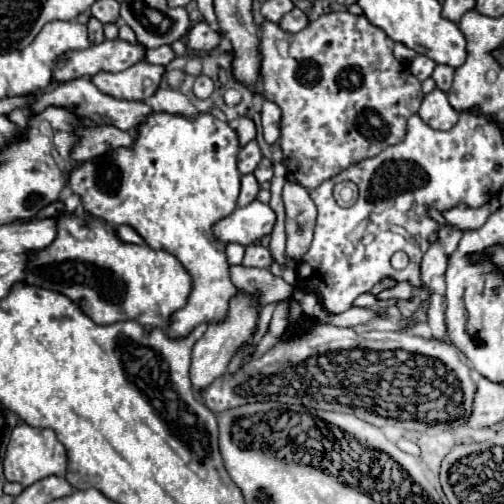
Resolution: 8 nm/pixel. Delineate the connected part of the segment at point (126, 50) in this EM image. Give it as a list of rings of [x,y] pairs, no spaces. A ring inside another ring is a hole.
[[[103,40],[101,44],[93,44],[87,50],[81,52],[69,52],[67,56],[63,56],[61,60],[57,60],[57,68],[55,68],[55,80],[59,82],[69,82],[71,78],[83,78],[83,76],[95,76],[97,72],[121,72],[137,62],[141,62],[145,58],[147,48],[141,42],[125,42],[125,40]]]

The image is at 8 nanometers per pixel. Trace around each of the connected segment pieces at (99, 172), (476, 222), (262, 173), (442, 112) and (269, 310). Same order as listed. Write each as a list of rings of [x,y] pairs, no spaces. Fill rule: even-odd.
[[[151,112],[151,114],[147,116],[147,120],[145,120],[143,124],[137,126],[135,142],[133,142],[131,148],[109,150],[109,152],[105,152],[103,156],[93,158],[93,160],[87,160],[87,162],[83,162],[83,164],[79,164],[79,166],[75,166],[75,168],[71,170],[71,176],[69,176],[69,182],[67,182],[67,184],[71,186],[71,190],[73,190],[77,196],[81,196],[81,206],[83,206],[85,212],[89,212],[91,216],[103,218],[103,220],[109,222],[109,224],[129,224],[129,226],[133,226],[133,228],[145,238],[145,242],[147,242],[153,250],[167,250],[167,252],[171,252],[171,254],[185,266],[185,270],[193,276],[193,290],[191,290],[191,294],[189,294],[189,302],[187,302],[185,308],[181,308],[181,310],[177,310],[177,312],[173,314],[171,326],[165,330],[167,336],[173,336],[173,338],[177,338],[177,336],[187,336],[187,334],[189,334],[197,324],[201,324],[201,322],[217,322],[217,320],[223,320],[223,318],[225,318],[225,312],[227,312],[229,298],[237,292],[237,288],[233,286],[233,282],[231,282],[231,278],[229,278],[229,264],[227,264],[227,256],[225,256],[225,244],[221,244],[221,240],[217,240],[217,238],[213,236],[213,232],[209,232],[209,228],[211,228],[217,220],[221,220],[221,216],[229,216],[229,212],[233,212],[233,208],[237,206],[237,196],[239,196],[239,192],[237,192],[237,182],[241,180],[241,174],[239,174],[239,170],[237,170],[237,152],[239,152],[237,130],[231,128],[229,122],[219,120],[219,118],[215,118],[213,114],[209,114],[209,112],[199,112],[195,118],[187,118],[187,116],[181,116],[181,114],[169,114],[169,112]]]
[[[493,198],[489,200],[485,206],[481,208],[463,208],[463,206],[455,206],[449,210],[443,210],[443,218],[461,230],[473,230],[473,228],[481,228],[481,224],[485,224],[485,220],[499,208],[499,200]]]
[[[263,158],[263,160],[259,162],[259,166],[255,168],[253,174],[255,174],[255,178],[259,180],[259,184],[271,180],[271,178],[273,178],[273,164],[271,164],[271,160],[269,160],[269,158]]]
[[[439,88],[429,92],[419,108],[419,116],[435,130],[449,130],[459,120],[459,112],[449,104],[447,94]]]
[[[271,303],[263,307],[263,309],[261,310],[261,314],[259,317],[259,322],[258,322],[258,329],[256,334],[253,336],[251,340],[252,344],[258,344],[261,338],[266,333],[276,306],[277,306],[276,303]]]

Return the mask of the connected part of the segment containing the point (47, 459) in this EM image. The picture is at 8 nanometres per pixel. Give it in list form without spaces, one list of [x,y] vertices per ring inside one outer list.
[[[19,424],[11,432],[11,440],[7,444],[3,468],[5,468],[5,478],[9,482],[19,482],[23,488],[35,484],[37,480],[47,478],[47,476],[65,476],[65,472],[67,472],[65,446],[57,440],[53,430]]]

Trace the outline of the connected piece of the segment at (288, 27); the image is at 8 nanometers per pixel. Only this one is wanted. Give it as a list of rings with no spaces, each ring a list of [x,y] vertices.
[[[295,8],[295,10],[289,12],[289,14],[285,14],[283,20],[279,22],[279,26],[285,28],[285,32],[293,32],[293,34],[299,32],[299,30],[303,30],[307,24],[309,24],[309,18],[307,18],[307,14],[301,12],[299,8]]]

